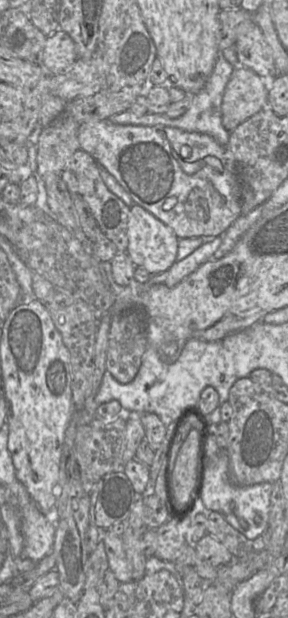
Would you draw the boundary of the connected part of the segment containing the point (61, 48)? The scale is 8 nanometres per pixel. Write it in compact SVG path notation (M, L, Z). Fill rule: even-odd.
M58 29L46 40L43 67L52 75L68 70L77 60L76 45L69 34Z

